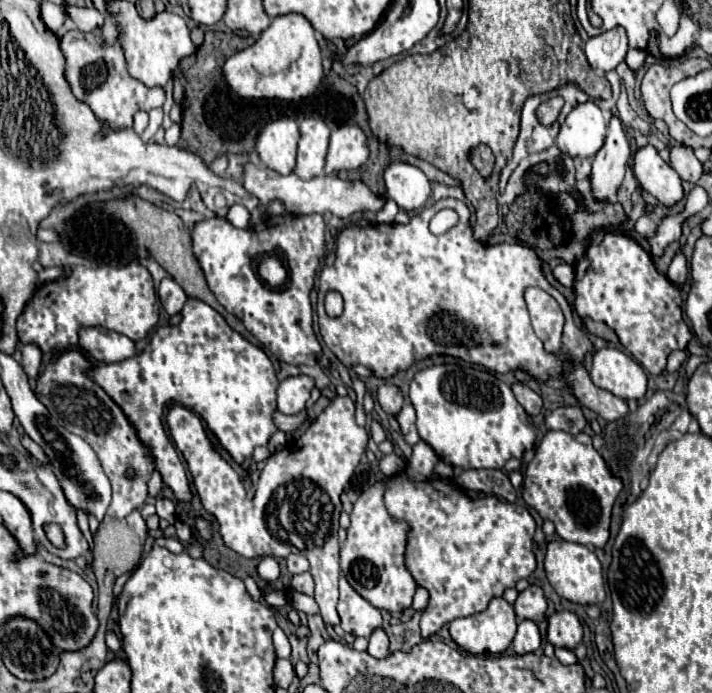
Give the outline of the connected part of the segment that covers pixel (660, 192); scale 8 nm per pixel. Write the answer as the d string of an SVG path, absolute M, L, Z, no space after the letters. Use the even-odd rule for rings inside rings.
M645 145L637 149L633 171L639 185L647 193L655 195L663 205L671 207L683 199L681 177L671 165L667 165L661 159L659 151L653 145Z

